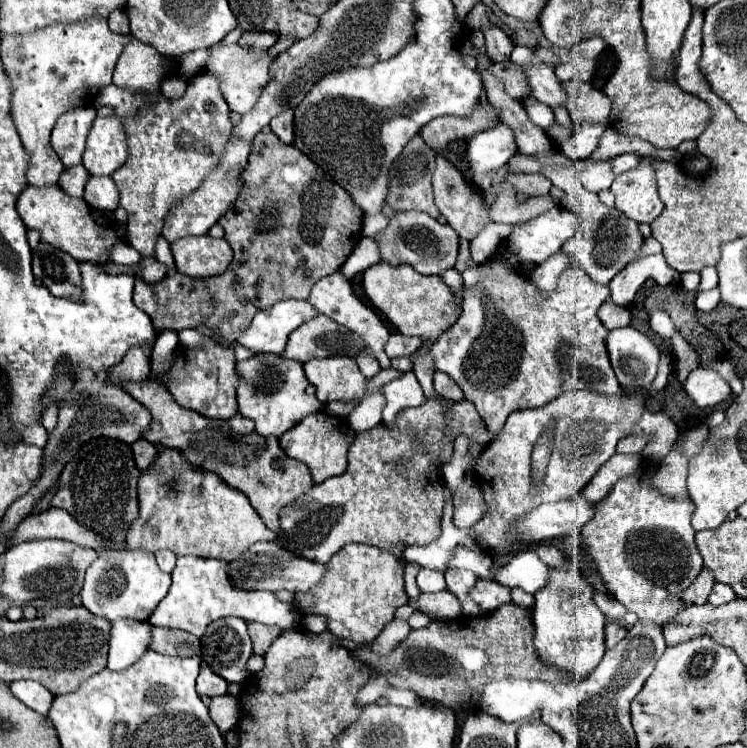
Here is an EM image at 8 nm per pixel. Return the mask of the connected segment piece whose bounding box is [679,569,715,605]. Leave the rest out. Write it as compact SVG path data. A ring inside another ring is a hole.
M701 569L701 573L695 577L695 581L681 591L681 601L685 601L687 605L691 603L697 603L697 605L703 605L707 603L707 597L711 595L711 587L715 585L715 577L709 569Z

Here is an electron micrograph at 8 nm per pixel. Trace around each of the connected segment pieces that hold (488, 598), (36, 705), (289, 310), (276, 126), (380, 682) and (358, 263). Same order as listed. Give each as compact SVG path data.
M479 579L473 587L473 601L477 601L477 605L481 605L481 609L485 611L495 611L497 607L509 603L509 593L511 591L503 585Z
M13 681L9 687L11 687L11 693L21 703L25 703L27 707L31 707L33 711L37 711L41 715L49 713L49 707L51 707L51 703L53 703L55 697L41 683L37 683L37 681Z
M279 301L271 309L257 313L249 325L237 339L239 345L259 353L277 353L281 355L287 345L287 337L305 321L317 317L317 309L309 301Z
M287 109L271 119L271 131L283 141L293 143L293 109Z
M379 675L373 677L373 679L359 691L359 695L357 695L357 705L365 707L365 705L375 703L387 687L389 687L389 683L385 681L385 677L379 677Z
M363 237L359 241L359 245L353 249L353 253L349 255L349 259L343 263L341 273L345 279L355 277L357 273L367 271L371 265L375 265L379 261L379 249L377 243L371 237Z

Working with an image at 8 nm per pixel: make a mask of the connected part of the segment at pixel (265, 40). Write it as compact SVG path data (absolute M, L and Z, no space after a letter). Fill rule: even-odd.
M249 31L249 33L243 33L243 37L239 39L239 45L245 45L245 47L255 47L255 49L269 49L277 43L277 33L271 33L271 31Z

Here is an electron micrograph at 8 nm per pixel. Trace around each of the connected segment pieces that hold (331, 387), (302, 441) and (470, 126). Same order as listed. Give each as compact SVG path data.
M327 357L313 359L303 365L307 381L317 389L317 399L327 405L331 401L361 401L367 391L367 379L359 371L355 359Z
M319 411L319 413L305 417L301 423L297 423L293 429L289 429L289 433L285 433L281 437L279 445L287 457L297 459L309 467L313 483L317 485L329 477L343 475L347 471L347 453L349 453L349 447L355 441L355 437L357 437L357 431L349 429L343 421Z
M483 103L477 107L477 113L473 113L473 117L469 117L469 119L459 119L459 117L433 119L429 125L425 125L421 129L419 135L431 149L437 149L437 153L441 153L449 141L483 131L491 115L497 115L497 111L491 105Z

